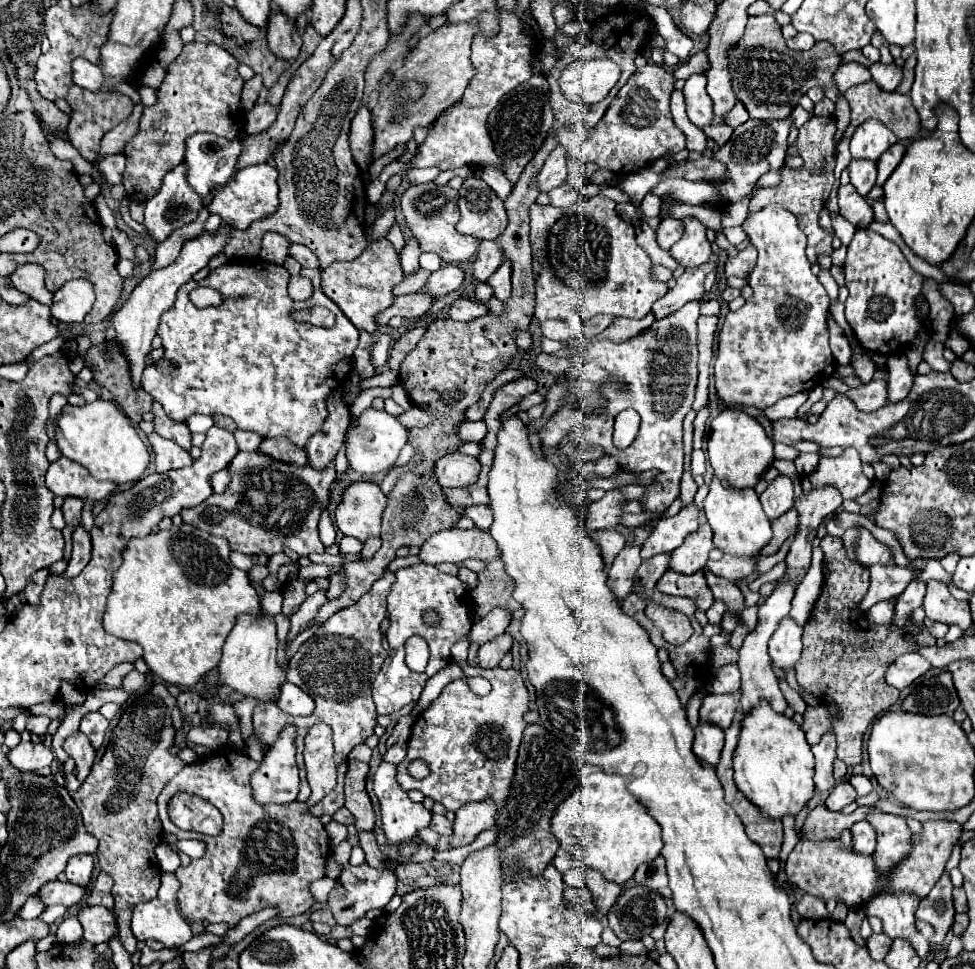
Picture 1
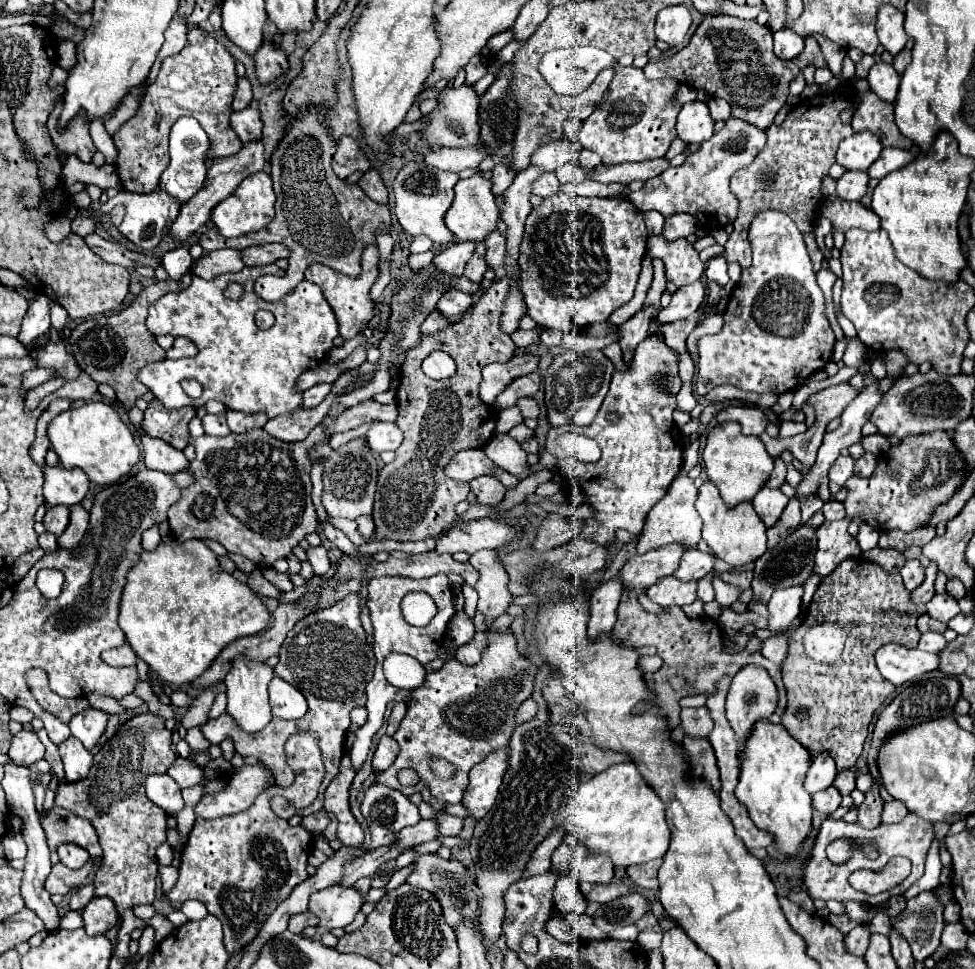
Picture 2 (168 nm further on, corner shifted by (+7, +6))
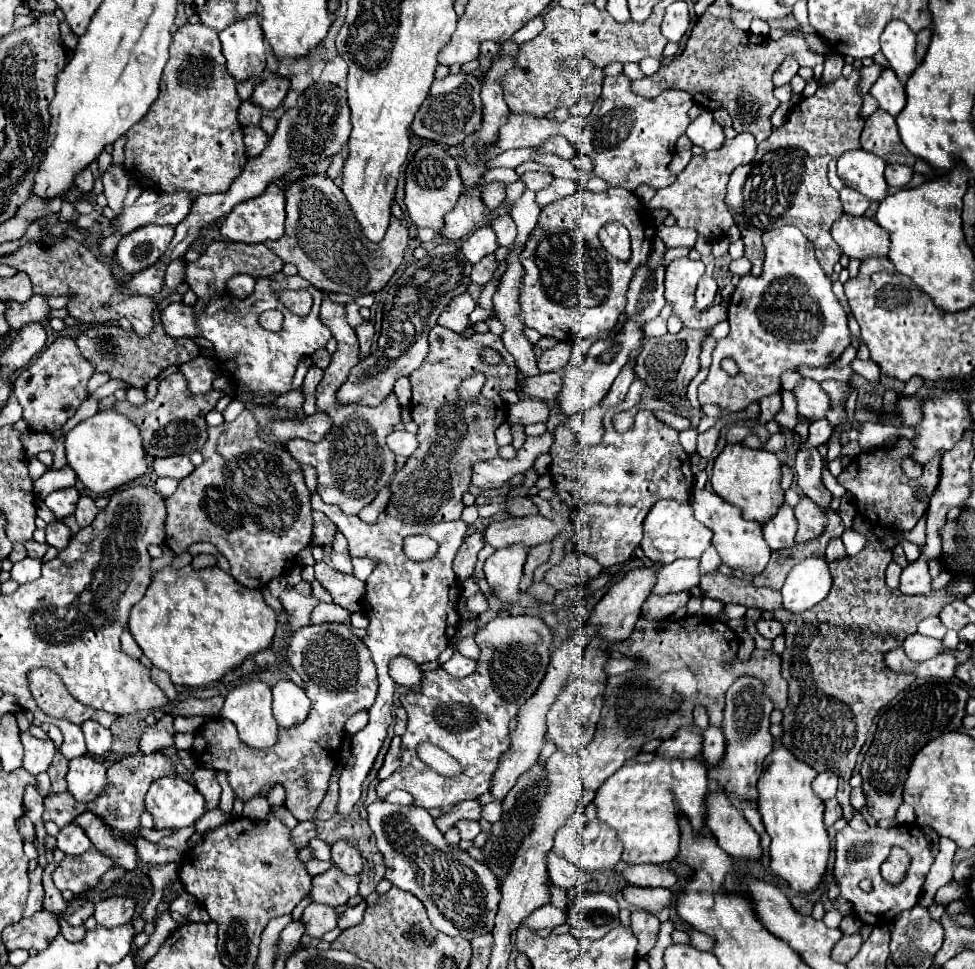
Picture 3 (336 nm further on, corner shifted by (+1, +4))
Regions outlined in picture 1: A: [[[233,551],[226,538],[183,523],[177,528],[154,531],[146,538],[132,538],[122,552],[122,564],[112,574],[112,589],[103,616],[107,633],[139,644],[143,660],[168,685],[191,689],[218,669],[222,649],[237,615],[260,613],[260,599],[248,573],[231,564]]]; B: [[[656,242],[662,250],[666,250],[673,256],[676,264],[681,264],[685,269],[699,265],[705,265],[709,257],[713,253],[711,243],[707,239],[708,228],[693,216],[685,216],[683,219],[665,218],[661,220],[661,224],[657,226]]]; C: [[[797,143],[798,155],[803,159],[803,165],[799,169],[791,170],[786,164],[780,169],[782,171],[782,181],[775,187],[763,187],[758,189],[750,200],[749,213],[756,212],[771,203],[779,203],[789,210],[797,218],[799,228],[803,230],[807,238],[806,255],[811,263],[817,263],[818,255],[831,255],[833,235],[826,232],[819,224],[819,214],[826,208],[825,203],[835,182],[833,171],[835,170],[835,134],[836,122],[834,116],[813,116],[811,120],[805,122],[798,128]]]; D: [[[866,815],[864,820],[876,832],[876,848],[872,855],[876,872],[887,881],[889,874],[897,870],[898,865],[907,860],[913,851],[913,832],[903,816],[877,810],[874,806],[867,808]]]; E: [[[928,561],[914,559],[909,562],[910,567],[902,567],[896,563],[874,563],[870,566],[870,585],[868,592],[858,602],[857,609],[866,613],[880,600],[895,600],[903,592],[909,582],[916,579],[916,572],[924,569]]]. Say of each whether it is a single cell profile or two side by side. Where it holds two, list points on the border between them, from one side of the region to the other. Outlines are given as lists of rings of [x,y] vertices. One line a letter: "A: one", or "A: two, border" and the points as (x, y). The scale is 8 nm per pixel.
A: one
B: two, border (682, 219), (682, 235), (668, 251)
C: one
D: one
E: one

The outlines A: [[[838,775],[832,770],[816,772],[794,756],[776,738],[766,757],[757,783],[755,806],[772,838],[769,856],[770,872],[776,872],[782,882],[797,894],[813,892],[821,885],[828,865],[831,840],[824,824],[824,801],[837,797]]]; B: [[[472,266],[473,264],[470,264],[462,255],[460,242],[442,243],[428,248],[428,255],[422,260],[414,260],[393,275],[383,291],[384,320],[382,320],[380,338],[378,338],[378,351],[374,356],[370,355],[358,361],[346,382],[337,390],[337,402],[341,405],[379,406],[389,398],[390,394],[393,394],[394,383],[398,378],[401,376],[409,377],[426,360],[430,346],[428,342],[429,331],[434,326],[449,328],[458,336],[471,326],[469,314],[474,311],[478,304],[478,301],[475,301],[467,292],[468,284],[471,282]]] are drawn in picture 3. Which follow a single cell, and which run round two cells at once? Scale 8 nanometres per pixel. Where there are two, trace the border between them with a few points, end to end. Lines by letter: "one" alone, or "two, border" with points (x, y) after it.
A: two, border (818, 772), (810, 784), (811, 789), (823, 801)
B: two, border (466, 291), (458, 293), (445, 306), (437, 317), (437, 324)

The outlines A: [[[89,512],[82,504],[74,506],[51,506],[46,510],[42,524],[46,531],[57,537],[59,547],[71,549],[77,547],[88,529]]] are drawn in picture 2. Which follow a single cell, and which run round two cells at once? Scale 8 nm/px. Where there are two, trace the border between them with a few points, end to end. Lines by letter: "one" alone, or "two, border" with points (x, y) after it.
A: two, border (69, 507), (67, 525), (57, 537)

